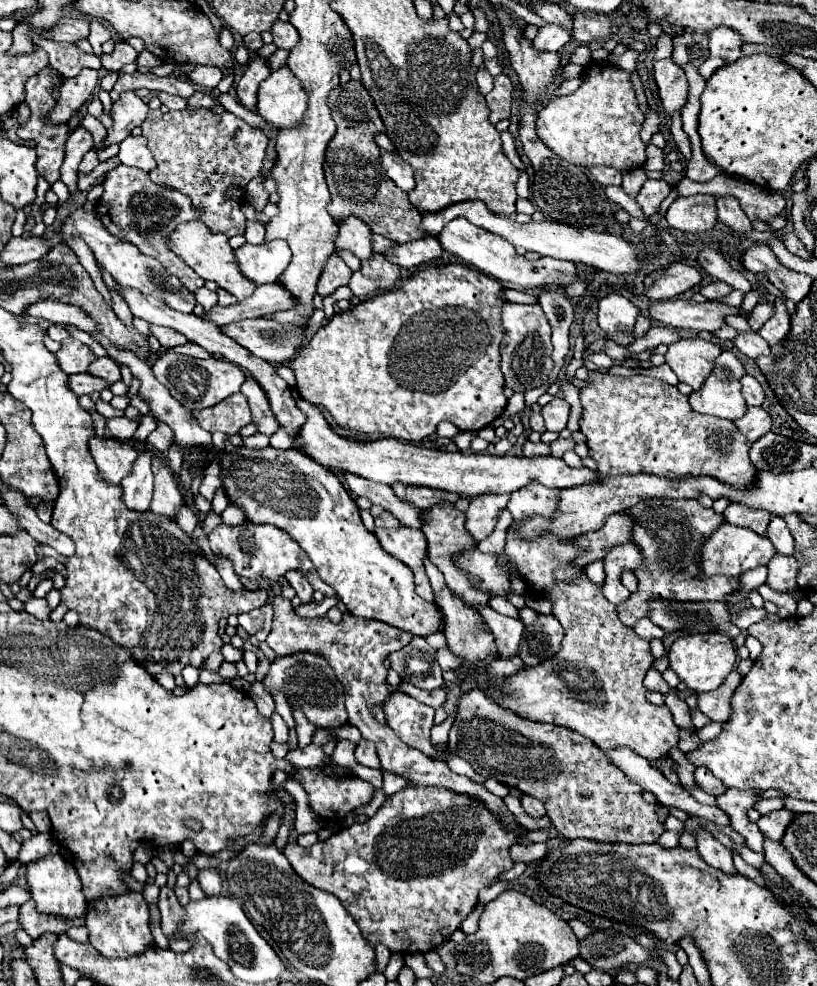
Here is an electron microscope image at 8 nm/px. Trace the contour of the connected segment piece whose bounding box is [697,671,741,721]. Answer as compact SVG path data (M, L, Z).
M731 671L719 689L701 693L697 697L699 711L705 713L711 721L727 721L731 715L731 697L739 685L741 685L741 675L737 671Z

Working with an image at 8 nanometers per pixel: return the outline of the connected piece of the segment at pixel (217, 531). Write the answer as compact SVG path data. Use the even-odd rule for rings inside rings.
M241 523L241 525L219 525L209 533L209 545L211 551L215 553L217 559L227 559L233 563L233 569L237 575L257 581L261 589L271 591L275 583L277 587L281 587L281 579L285 579L285 575L289 571L299 571L313 589L319 589L325 597L335 597L333 589L323 583L315 571L315 565L309 561L307 553L281 529L273 527L273 525L255 525L255 523Z

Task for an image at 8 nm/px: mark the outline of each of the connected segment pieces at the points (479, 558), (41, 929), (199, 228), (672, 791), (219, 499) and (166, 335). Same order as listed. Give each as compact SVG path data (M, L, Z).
M475 549L473 553L469 553L469 557L461 557L457 565L461 565L461 569L465 567L465 571L471 573L477 587L489 591L491 595L505 595L517 609L525 606L523 594L514 594L509 589L509 577L505 577L497 567L495 555L485 555Z
M29 899L27 903L23 903L19 907L19 923L21 927L33 937L37 939L43 933L65 933L69 927L77 927L85 923L85 917L81 917L81 921L73 921L73 925L65 925L65 921L57 921L57 917L49 917L45 913L37 913L35 909L35 901Z
M189 221L189 223L181 223L179 229L175 229L175 233L169 235L169 247L179 255L183 257L183 261L195 271L199 273L199 277L207 279L207 281L215 281L221 289L225 289L227 293L235 295L237 301L243 301L247 297L253 295L255 291L255 283L249 281L239 265L237 265L237 259L235 259L235 251L231 249L229 245L229 237L221 235L221 233L211 233L209 227L205 227L203 223L199 221Z
M619 745L619 747L615 747L615 749L601 749L601 751L607 755L607 759L609 759L613 765L617 765L619 769L623 769L623 773L625 773L631 781L635 781L637 785L641 785L645 791L651 791L651 793L657 797L657 801L659 801L661 805L665 805L665 807L669 807L669 805L671 805L671 807L679 807L679 809L683 809L683 811L687 811L687 813L691 813L691 815L697 815L697 817L705 817L705 819L709 819L709 821L715 821L717 825L727 825L727 823L729 823L729 817L727 817L719 807L701 805L701 803L695 801L685 789L671 785L659 769L651 767L649 761L645 761L645 759L643 759L639 753L635 753L633 749L625 747L625 745Z
M219 487L219 489L217 489L217 493L215 493L215 497L213 497L213 500L211 501L211 513L221 513L229 504L229 499L225 497L223 489Z
M151 325L151 335L155 335L165 349L173 349L173 347L177 347L177 345L187 343L187 339L183 337L183 333L177 333L175 329L169 329L169 327Z

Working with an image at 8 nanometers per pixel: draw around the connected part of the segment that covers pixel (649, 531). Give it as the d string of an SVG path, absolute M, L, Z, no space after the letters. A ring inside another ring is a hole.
M653 499L641 501L629 509L629 515L635 521L633 527L633 543L641 547L643 565L635 569L639 579L639 591L633 593L625 605L619 605L619 617L627 627L635 627L635 623L647 617L649 599L663 601L717 601L731 591L737 589L739 579L727 577L711 577L709 581L697 579L699 575L699 545L701 539L713 533L717 525L723 521L723 515L713 509L703 507L697 499Z

